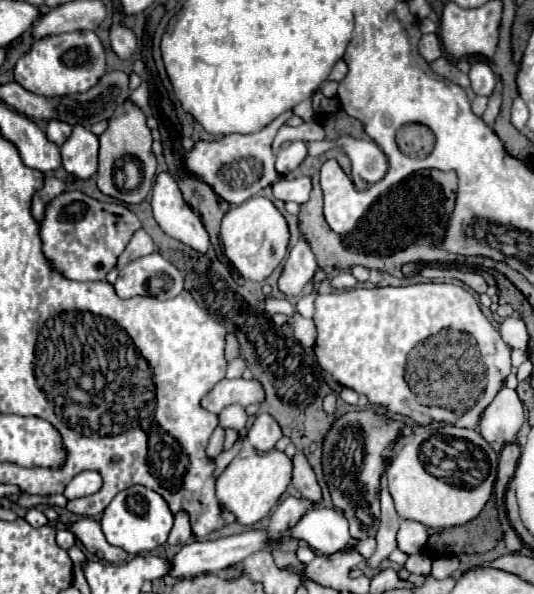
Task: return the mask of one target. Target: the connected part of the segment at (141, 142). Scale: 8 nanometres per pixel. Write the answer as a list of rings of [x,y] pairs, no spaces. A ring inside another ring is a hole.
[[[128,101],[122,103],[116,113],[110,117],[110,123],[108,123],[108,129],[100,135],[100,163],[98,163],[98,173],[96,173],[96,183],[98,183],[98,189],[104,193],[104,195],[110,195],[110,197],[116,197],[118,201],[124,201],[124,203],[140,203],[146,199],[146,195],[150,193],[152,189],[152,183],[154,183],[154,177],[156,177],[156,157],[152,153],[152,135],[150,135],[150,129],[146,125],[146,117],[144,113],[130,105]],[[124,155],[132,155],[136,159],[140,159],[142,163],[142,185],[134,191],[120,191],[116,189],[114,185],[114,177],[112,177],[112,167],[114,167],[114,161],[116,159],[122,159]]]

